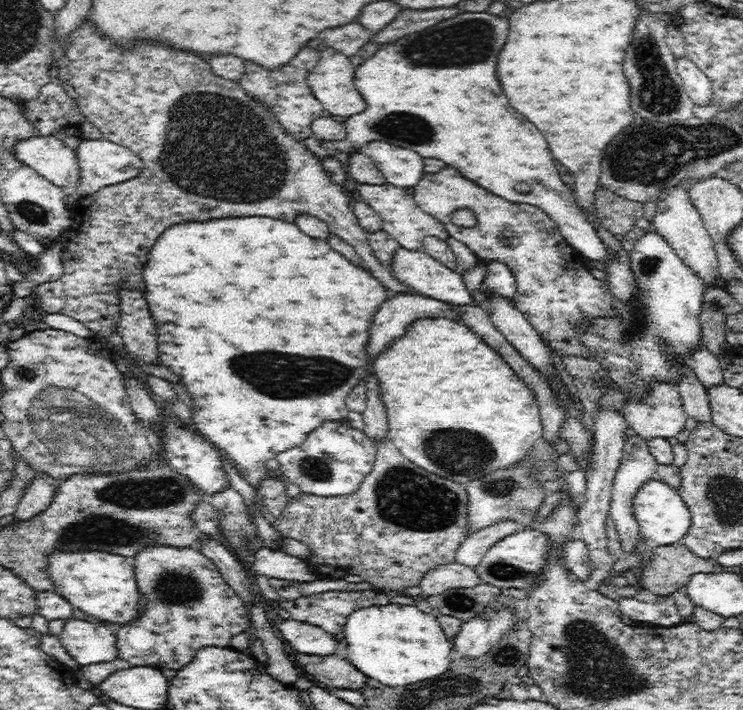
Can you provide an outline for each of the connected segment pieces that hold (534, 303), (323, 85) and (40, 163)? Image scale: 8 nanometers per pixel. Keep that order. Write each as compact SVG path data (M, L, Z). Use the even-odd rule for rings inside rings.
M442 168L436 174L423 173L422 180L412 188L414 200L425 214L443 222L449 236L462 241L479 259L481 264L490 261L500 261L508 265L516 279L516 292L511 296L510 303L522 311L530 324L538 331L544 342L564 356L582 356L591 358L591 352L585 348L577 337L579 328L590 319L612 316L615 298L611 295L607 281L595 278L590 270L586 269L586 257L578 252L559 231L558 225L548 217L540 207L528 203L515 203L502 200L492 192L480 188L472 180L466 180L458 174L456 168ZM468 208L476 216L477 223L473 227L455 226L451 222L454 210Z
M328 48L307 77L314 97L332 115L349 117L366 110L366 101L354 84L356 70L344 54Z
M38 135L19 140L15 144L14 154L20 162L33 168L52 184L77 188L80 180L77 152L62 139Z

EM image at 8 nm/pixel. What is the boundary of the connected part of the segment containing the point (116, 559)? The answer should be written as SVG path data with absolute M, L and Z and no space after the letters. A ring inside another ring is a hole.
M50 552L48 566L55 591L73 608L96 616L103 622L126 624L138 616L136 602L140 598L135 575L135 560L110 552Z

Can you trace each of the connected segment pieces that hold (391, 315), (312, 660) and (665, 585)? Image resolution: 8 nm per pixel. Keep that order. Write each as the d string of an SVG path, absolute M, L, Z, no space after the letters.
M400 293L396 298L386 300L372 320L368 358L374 360L374 356L378 356L388 346L388 342L392 342L396 336L402 336L408 324L422 316L459 321L456 309L450 303L418 293Z
M298 652L291 658L295 661L298 671L313 676L327 689L334 687L361 690L368 680L346 657L336 653L315 655Z
M682 542L662 545L653 550L638 585L664 597L686 587L693 574L719 569L710 558L695 556Z

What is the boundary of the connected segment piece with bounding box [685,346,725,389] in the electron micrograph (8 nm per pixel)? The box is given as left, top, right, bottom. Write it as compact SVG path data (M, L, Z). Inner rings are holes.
M706 346L696 348L690 356L686 356L685 364L693 369L706 389L725 384L724 371L718 363L718 357Z

